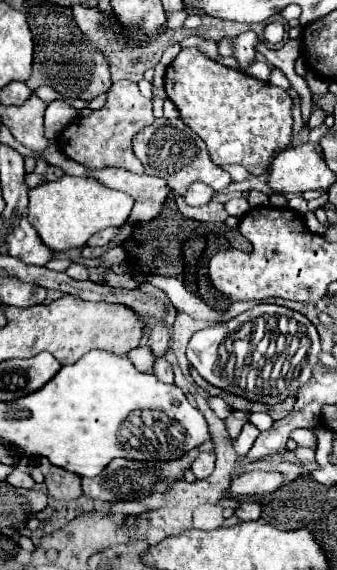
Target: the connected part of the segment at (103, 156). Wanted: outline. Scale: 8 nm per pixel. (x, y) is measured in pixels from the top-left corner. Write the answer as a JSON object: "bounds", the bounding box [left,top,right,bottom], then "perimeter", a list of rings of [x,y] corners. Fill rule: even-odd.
{"bounds":[57,80,155,173],"perimeter":[[[120,80],[111,85],[109,89],[109,101],[103,105],[103,109],[93,111],[89,117],[79,117],[77,123],[71,123],[57,141],[61,143],[61,151],[71,147],[71,159],[77,159],[77,163],[87,165],[89,169],[105,169],[105,167],[123,167],[133,173],[145,173],[143,163],[133,153],[133,137],[147,125],[155,121],[153,107],[147,97],[141,95],[137,83],[131,80]]]}

